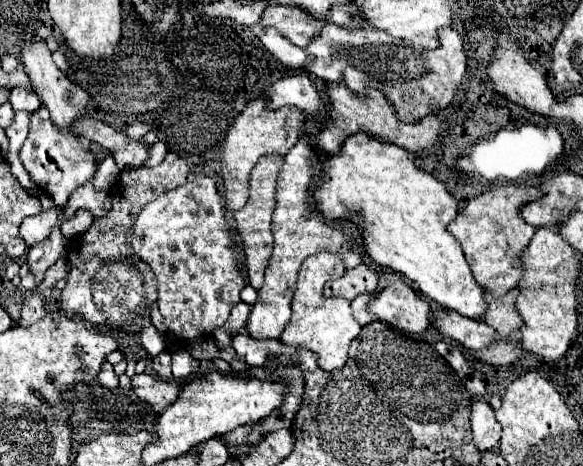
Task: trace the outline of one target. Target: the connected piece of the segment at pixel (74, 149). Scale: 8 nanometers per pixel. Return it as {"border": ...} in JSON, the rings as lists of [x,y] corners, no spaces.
{"border":[[[45,107],[31,113],[29,135],[19,151],[19,159],[21,159],[23,167],[27,169],[27,173],[31,175],[31,179],[37,183],[37,187],[55,199],[57,207],[63,207],[67,203],[69,195],[77,187],[81,187],[85,181],[89,181],[95,173],[95,155],[91,151],[81,149],[79,137],[59,131],[51,123],[49,111]]]}

